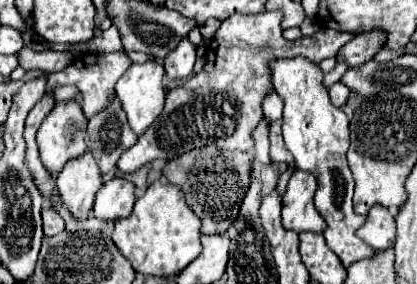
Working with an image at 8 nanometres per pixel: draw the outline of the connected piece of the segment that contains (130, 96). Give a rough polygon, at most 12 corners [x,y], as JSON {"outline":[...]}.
{"outline":[[132,64],[116,96],[140,136],[164,108],[164,66]]}

